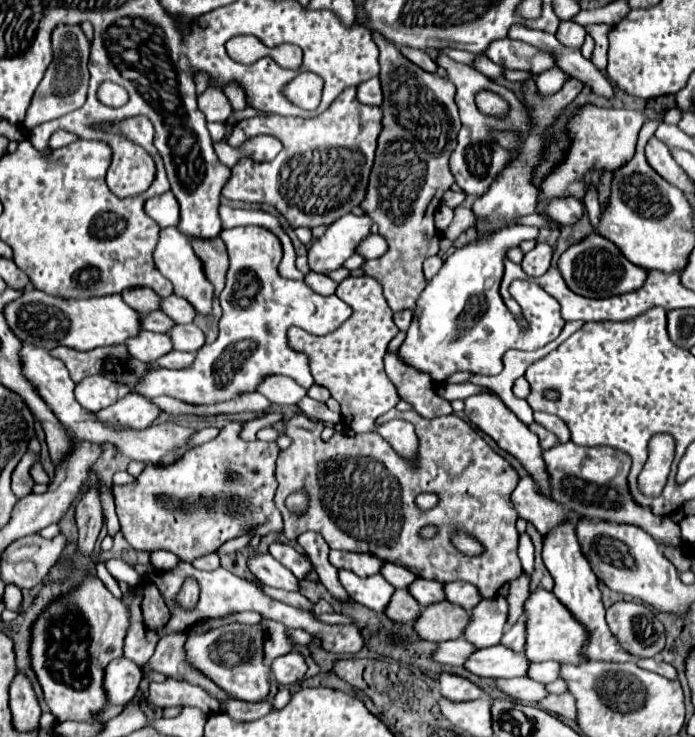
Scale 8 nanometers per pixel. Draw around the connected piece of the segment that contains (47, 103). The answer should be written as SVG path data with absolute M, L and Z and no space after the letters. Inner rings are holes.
M57 24L53 34L51 34L51 44L53 44L53 62L49 64L45 78L41 80L39 88L33 94L33 100L29 104L27 116L23 126L27 130L33 130L35 126L55 120L63 114L69 114L85 104L87 96L87 82L89 82L89 72L87 72L87 62L89 62L89 46L91 42L87 40L85 32L81 30L79 24Z

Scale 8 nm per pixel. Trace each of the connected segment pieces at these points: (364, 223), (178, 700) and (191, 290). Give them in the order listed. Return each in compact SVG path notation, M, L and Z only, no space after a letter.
M345 214L335 220L327 232L309 248L309 266L315 272L331 272L355 254L355 246L369 234L371 220L367 216Z
M167 678L163 684L151 682L149 684L149 702L153 702L159 708L197 706L205 714L219 712L219 702L211 698L203 688L183 682L183 680L175 680L175 678Z
M161 228L159 232L159 242L157 248L153 252L155 258L155 266L159 268L159 272L171 280L173 284L173 294L185 298L187 302L191 302L191 306L195 308L197 314L209 314L211 312L211 302L213 302L213 286L207 282L205 274L203 274L203 266L201 260L195 256L191 242L187 242L187 238L183 238L183 234L179 234L179 230L175 228Z

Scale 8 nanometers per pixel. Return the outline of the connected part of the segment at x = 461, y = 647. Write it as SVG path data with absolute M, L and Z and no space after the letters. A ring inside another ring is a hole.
M457 638L457 640L449 640L449 642L441 642L431 658L439 664L447 664L447 666L463 666L463 662L469 658L469 654L475 650L475 646L471 646L465 638Z

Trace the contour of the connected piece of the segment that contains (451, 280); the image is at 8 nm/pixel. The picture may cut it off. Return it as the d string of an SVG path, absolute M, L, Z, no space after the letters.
M507 226L493 234L479 236L477 240L455 250L445 260L439 274L429 280L417 300L415 318L407 330L405 342L399 348L401 358L407 364L427 372L433 380L443 382L449 374L459 370L489 376L499 374L503 370L503 354L507 350L539 350L555 340L561 334L565 320L559 316L559 326L555 326L557 302L547 296L537 282L515 280L509 286L509 294L523 308L523 318L528 322L529 332L521 332L499 294L507 252L525 240L537 240L537 236L539 228L535 226Z

